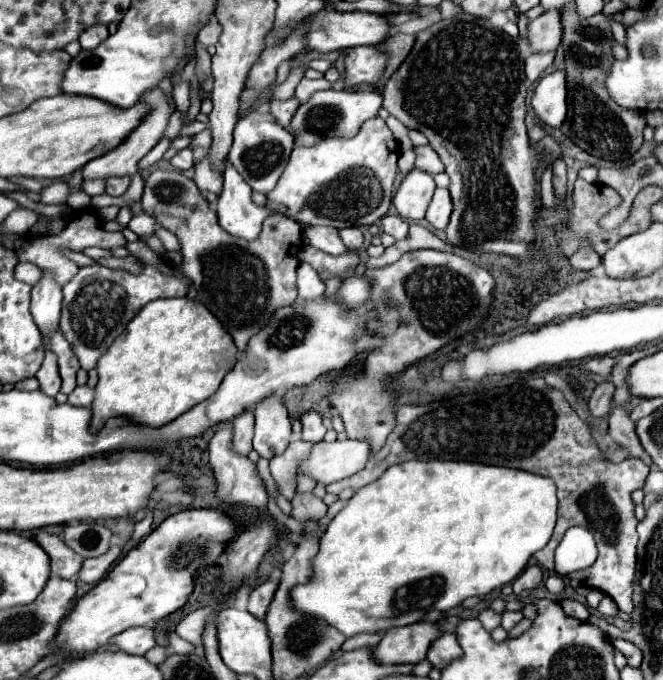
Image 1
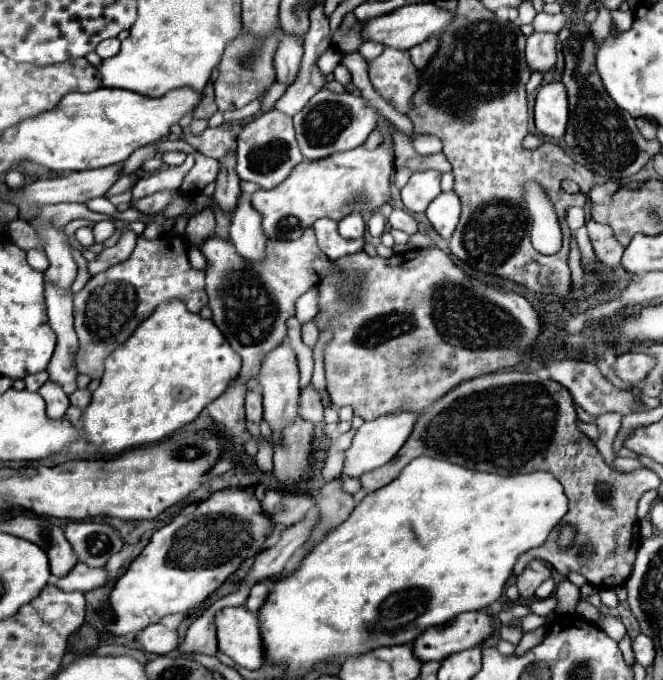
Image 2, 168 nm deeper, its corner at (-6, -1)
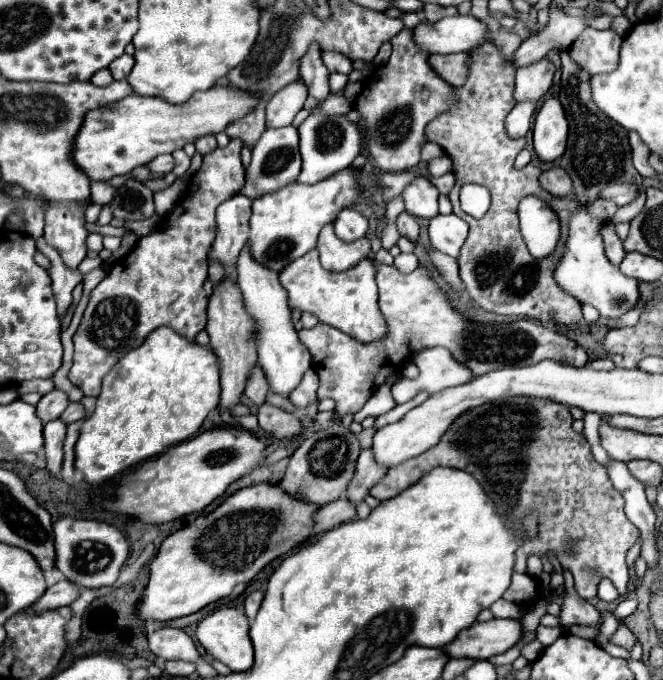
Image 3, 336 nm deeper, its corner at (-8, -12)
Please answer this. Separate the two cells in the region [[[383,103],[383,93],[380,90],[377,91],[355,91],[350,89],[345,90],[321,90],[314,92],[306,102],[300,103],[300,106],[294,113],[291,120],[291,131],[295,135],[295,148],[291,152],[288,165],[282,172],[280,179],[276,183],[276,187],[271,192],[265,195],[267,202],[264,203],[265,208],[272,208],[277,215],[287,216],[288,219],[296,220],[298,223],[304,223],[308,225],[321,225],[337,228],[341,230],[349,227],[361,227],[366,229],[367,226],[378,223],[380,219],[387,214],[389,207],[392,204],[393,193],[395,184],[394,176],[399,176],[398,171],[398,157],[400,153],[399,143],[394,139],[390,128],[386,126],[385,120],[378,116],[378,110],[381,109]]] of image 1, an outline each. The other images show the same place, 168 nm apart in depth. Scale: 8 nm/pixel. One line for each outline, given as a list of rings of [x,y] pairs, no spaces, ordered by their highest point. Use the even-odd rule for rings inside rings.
[[[321,90],[314,92],[294,113],[291,131],[297,147],[311,147],[322,140],[333,137],[353,137],[360,131],[364,121],[378,115],[383,103],[383,93],[377,91]]]
[[[376,115],[364,121],[360,131],[353,137],[327,138],[311,147],[295,146],[276,187],[265,195],[267,202],[264,203],[264,207],[272,208],[277,215],[287,216],[298,223],[329,226],[337,230],[349,227],[366,229],[367,226],[378,223],[392,204],[395,188],[392,182],[394,176],[399,176],[399,143],[386,125],[385,120]]]

